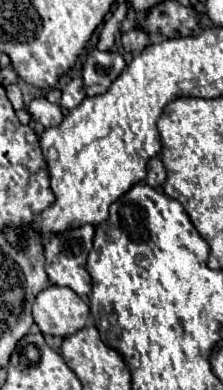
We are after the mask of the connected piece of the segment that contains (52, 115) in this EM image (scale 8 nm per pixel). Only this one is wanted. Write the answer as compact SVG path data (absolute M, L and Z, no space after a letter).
M37 97L29 103L29 113L31 117L41 123L43 127L53 127L63 121L63 111L59 105L49 103L45 97Z

